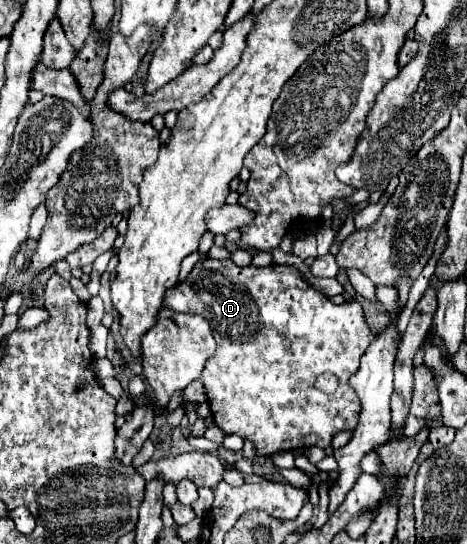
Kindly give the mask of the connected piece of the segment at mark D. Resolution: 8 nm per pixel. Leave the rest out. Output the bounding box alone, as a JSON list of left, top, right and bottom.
[165,257,377,457]

